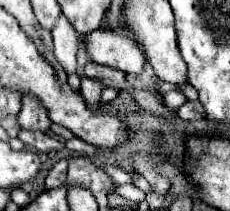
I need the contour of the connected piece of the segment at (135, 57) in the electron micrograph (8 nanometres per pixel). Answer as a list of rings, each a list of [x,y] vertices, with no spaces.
[[[96,29],[82,37],[86,55],[100,65],[114,67],[124,73],[140,73],[144,67],[144,55],[128,35],[116,35],[108,29]]]

